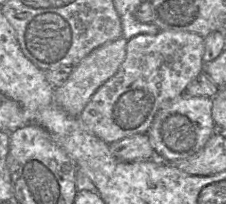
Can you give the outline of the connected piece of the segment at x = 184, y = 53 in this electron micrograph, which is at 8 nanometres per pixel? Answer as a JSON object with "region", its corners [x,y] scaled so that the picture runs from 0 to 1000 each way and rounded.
{"region":[[[717,147],[690,172],[615,167],[571,191],[562,201],[553,294],[527,328],[522,348],[500,377],[491,377],[447,426],[438,426],[434,441],[407,466],[376,529],[345,569],[345,583],[354,588],[358,608],[385,642],[407,652],[425,672],[442,676],[473,706],[531,691],[584,662],[646,657],[646,647],[673,613],[695,549],[743,500],[814,466],[836,407],[850,392],[858,392],[885,358],[898,353],[898,319],[903,319],[898,265],[903,265],[903,181],[850,157]]]}

